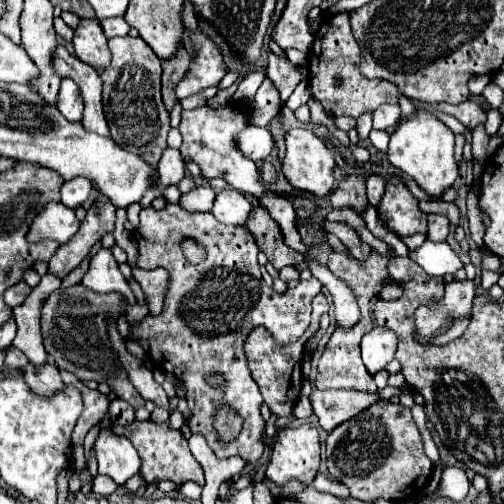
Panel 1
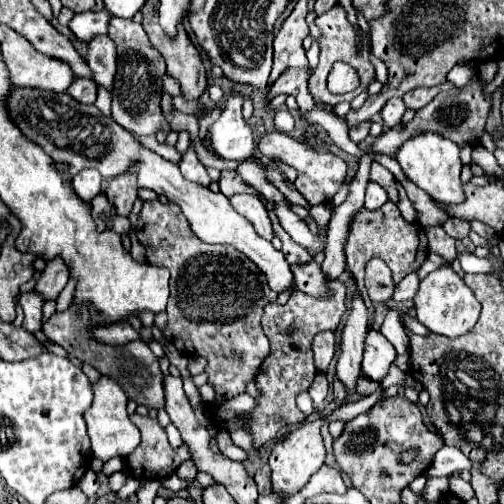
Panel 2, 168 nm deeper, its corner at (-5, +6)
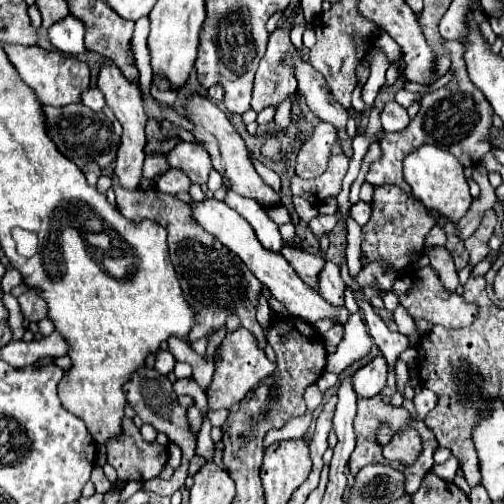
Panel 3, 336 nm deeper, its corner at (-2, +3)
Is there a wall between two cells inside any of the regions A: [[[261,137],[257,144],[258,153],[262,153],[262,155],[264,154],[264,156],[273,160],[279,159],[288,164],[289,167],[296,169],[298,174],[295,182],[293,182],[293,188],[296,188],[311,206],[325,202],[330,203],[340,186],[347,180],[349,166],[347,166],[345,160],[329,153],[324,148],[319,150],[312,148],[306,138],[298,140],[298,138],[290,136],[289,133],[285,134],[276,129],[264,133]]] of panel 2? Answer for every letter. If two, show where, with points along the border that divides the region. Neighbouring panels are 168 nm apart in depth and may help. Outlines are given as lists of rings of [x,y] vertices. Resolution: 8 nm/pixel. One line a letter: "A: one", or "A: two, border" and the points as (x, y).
A: one

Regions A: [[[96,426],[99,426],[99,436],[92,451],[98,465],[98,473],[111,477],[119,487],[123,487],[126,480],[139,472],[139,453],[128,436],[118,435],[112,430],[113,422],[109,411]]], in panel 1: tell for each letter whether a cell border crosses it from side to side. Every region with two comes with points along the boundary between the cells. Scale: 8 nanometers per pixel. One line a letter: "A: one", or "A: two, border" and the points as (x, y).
A: one

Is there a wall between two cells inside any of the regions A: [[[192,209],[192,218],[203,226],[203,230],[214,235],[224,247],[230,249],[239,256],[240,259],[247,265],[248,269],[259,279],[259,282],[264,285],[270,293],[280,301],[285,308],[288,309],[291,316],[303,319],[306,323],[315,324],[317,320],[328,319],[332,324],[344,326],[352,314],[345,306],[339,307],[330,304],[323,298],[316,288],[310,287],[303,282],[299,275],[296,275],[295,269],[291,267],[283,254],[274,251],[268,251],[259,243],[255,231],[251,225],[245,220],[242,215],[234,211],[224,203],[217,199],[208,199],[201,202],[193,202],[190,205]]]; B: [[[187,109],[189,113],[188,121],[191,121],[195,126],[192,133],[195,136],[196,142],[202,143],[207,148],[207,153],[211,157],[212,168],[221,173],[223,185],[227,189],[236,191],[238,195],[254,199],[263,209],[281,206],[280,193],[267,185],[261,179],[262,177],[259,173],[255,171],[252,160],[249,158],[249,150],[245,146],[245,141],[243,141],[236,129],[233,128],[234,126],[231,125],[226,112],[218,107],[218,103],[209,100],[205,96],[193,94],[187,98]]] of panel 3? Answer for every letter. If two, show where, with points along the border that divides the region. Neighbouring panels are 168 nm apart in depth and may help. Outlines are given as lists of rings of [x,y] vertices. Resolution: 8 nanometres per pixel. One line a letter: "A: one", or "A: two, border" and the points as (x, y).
A: one
B: one

